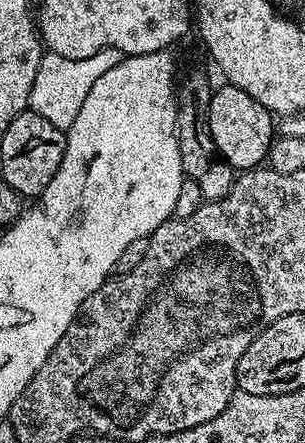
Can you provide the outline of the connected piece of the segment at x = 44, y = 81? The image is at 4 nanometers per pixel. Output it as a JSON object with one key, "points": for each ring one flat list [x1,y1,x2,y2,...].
{"points":[[102,50,88,58,66,58,54,52,44,53,41,64,37,68,37,80,33,80,33,92,29,103,30,109,45,116,49,124,66,132,77,120,77,112,81,112,81,104,85,104,85,96,89,96,89,88,119,63,120,53,117,50]]}

